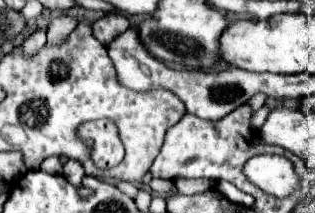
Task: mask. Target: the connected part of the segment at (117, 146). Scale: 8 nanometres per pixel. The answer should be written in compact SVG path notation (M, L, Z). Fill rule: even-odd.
M96 119L84 123L80 129L80 137L92 139L92 159L98 167L114 167L122 159L122 143L118 137L118 129L112 119Z

